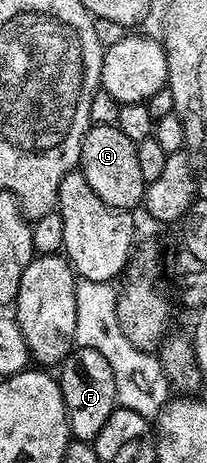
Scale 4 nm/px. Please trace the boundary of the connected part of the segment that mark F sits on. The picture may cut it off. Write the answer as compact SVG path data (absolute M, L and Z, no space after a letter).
M76 346L60 363L58 381L68 413L69 435L77 442L95 443L98 432L102 432L102 424L106 424L118 408L114 372L110 372L110 364L106 364L105 358L94 352L94 348Z

